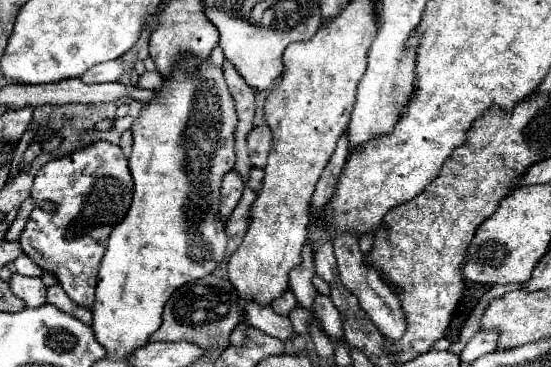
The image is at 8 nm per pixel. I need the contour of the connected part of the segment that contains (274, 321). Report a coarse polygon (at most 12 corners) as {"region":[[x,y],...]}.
{"region":[[246,301],[244,319],[282,341],[294,337],[290,319],[270,305]]}

